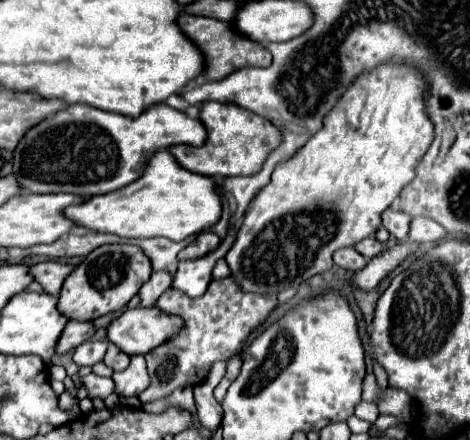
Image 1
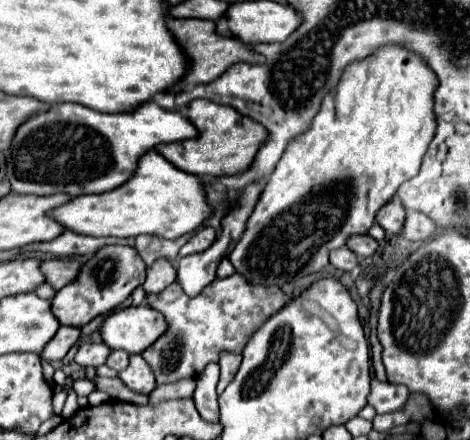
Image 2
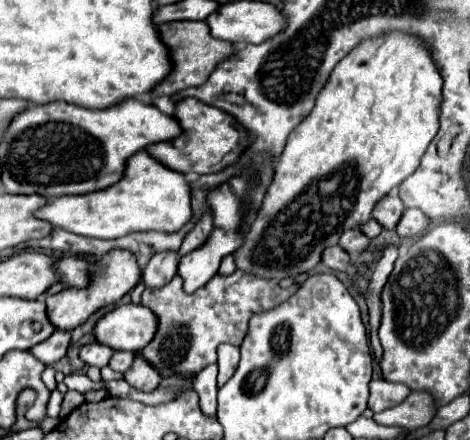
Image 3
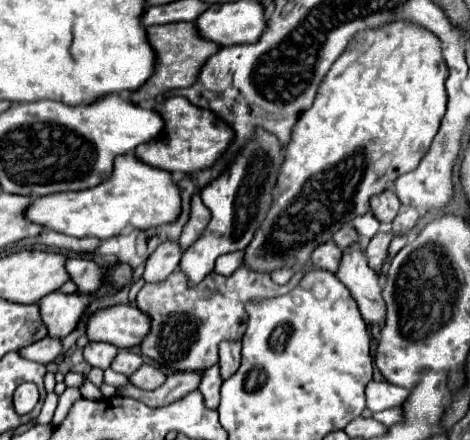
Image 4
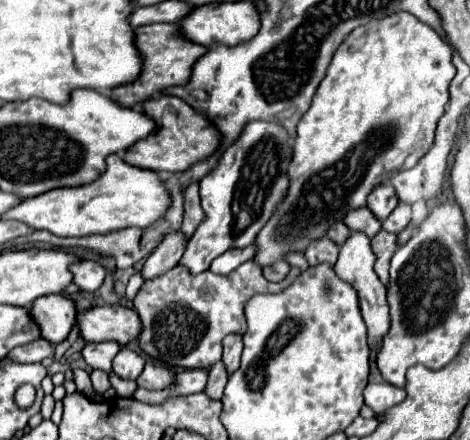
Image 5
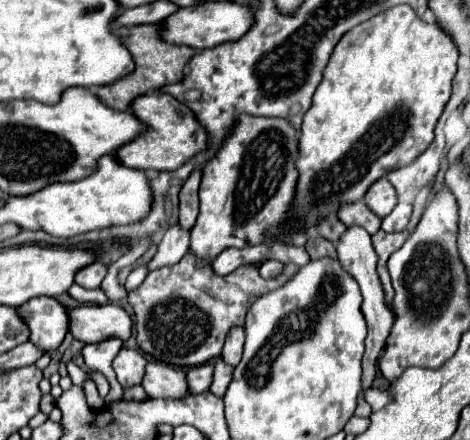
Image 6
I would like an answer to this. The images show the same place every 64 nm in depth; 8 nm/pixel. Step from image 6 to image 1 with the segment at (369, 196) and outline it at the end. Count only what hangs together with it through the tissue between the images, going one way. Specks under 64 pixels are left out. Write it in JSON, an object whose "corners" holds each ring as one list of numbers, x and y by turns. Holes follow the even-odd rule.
{"corners":[[390,206,382,212,382,226,398,240,404,240,408,236,408,226,410,226,410,216,400,212,398,208]]}

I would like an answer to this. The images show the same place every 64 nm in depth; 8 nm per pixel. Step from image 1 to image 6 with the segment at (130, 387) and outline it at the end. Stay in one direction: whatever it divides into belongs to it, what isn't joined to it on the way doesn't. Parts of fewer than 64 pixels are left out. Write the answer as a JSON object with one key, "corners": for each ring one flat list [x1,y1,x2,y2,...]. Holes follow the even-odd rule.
{"corners":[[150,360,146,364,142,388,150,398,184,398,190,394,184,368,176,368,158,360]]}

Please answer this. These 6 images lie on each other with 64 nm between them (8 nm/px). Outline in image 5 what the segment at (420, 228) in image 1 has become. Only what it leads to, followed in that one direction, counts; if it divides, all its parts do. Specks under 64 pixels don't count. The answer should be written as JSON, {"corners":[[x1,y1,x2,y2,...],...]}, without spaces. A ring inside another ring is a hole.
{"corners":[[399,202,398,206,394,208,394,212,382,222,382,228,388,230,388,232,394,232,394,234,400,234,408,222,412,218,412,209,410,204,404,204,404,202]]}

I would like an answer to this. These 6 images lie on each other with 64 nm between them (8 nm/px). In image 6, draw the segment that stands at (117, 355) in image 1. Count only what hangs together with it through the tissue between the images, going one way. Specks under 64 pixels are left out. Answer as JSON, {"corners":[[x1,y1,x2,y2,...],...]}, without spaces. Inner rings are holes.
{"corners":[[122,348,112,366,114,366,116,378,122,384,122,388,130,388,130,386,140,386,142,384,146,358,144,358,144,354,140,350]]}

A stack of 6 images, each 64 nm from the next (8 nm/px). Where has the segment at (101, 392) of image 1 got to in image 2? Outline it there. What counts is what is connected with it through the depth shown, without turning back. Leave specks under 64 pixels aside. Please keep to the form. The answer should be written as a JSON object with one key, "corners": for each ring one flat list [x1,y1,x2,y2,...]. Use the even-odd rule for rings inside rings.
{"corners":[[94,378,96,388,104,390,112,400,124,400,124,402,134,402,134,404,148,404,148,396,146,394,138,394,132,392,128,386,124,386,124,382,120,378]]}

